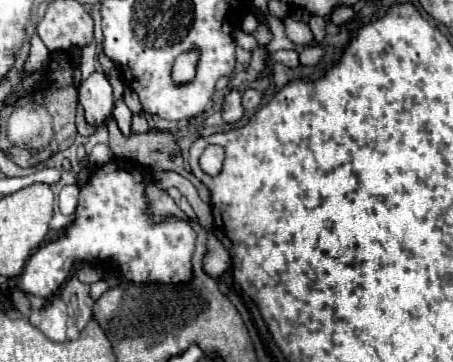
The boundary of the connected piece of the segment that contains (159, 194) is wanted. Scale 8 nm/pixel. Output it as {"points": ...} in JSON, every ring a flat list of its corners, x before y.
{"points":[[150,185,150,189,146,189,146,195,150,199,150,213,152,213,154,219,162,219,162,217,168,217,168,215,176,215,176,217,186,219,184,211,174,203,174,199,164,189]]}

